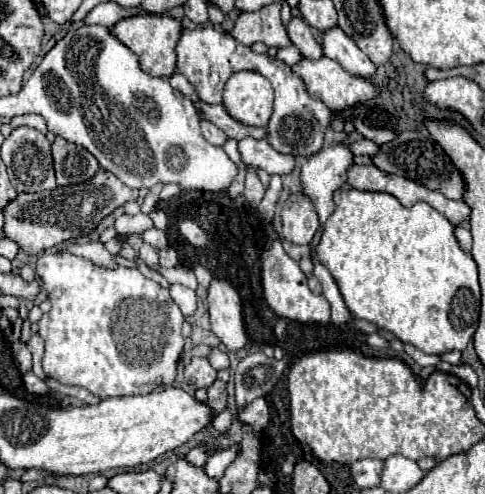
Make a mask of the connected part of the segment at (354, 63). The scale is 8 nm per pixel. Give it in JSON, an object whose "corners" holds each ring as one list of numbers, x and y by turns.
{"corners":[[333,28,323,34,323,52,327,58,337,60,351,76,369,80,377,72,377,66,367,58,367,54,357,48,357,44,341,28]]}

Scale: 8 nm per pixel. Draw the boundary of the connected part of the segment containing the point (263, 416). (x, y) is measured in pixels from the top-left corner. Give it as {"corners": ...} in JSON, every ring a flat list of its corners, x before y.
{"corners":[[265,398,253,400,249,406,237,412,239,420,245,424,251,424,257,434,261,434,269,423,269,405]]}

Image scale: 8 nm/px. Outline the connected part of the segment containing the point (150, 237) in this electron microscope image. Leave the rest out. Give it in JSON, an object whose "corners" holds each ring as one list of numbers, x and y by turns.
{"corners":[[157,228,147,230,147,232,143,234,143,240,145,240,147,244,151,244,155,250,163,250,163,248,169,246,169,242,167,242,167,234,165,234,163,230,157,230]]}

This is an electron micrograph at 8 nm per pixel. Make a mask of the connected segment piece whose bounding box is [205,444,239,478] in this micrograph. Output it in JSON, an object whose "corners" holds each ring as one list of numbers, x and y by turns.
{"corners":[[233,444,233,446,229,446,229,448,225,448,225,450,217,452,217,454,213,454,213,456,207,460,207,464,205,464,205,472,207,472,211,478,221,478,223,472,227,470,227,466,229,466,237,456,239,456,239,446]]}

